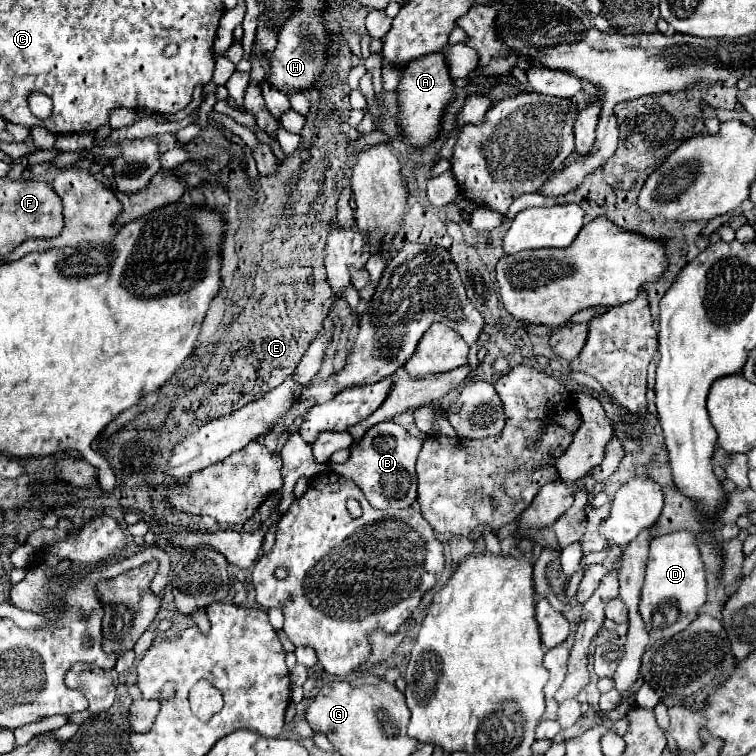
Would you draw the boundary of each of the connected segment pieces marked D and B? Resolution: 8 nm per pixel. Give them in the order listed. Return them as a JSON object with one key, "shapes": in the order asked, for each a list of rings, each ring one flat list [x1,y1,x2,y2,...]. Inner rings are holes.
{"shapes":[[[677,530,651,540,647,576,641,590,639,614,653,638,671,638,685,630,699,614,707,598,707,576,699,554,697,536,689,530]],[[381,422,365,432,361,442,351,452,349,460,339,466,331,466,333,472,353,480,365,494,371,506,379,510,409,508,417,500,417,476,415,460,421,450,421,440,413,438,403,426,395,422]]]}

